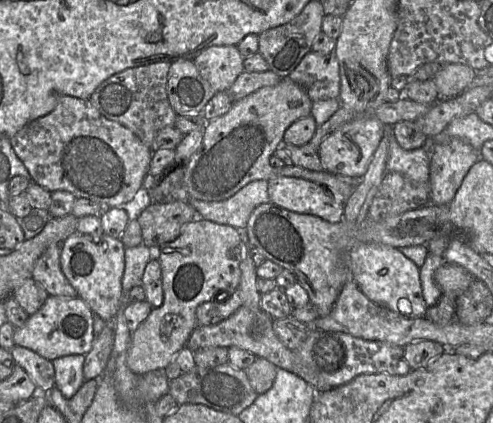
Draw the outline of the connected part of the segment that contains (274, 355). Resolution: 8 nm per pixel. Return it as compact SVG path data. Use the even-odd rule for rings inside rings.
M241 306L228 318L212 325L196 326L191 333L186 347L194 353L197 350L208 347L236 346L253 353L256 357L262 357L273 363L277 368L283 368L302 378L310 384L316 393L322 393L333 389L328 386L323 379L310 367L302 363L295 351L285 347L274 332L273 319L262 309L252 310L246 306Z

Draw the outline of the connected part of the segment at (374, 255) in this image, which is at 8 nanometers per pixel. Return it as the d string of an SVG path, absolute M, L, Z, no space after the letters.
M358 243L346 256L351 280L369 300L405 317L425 316L428 306L422 294L419 267L399 248L385 244Z

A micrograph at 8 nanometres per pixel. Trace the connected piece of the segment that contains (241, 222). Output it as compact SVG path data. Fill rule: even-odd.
M268 180L252 181L223 201L190 200L188 202L204 220L244 229L253 210L261 204L270 202Z

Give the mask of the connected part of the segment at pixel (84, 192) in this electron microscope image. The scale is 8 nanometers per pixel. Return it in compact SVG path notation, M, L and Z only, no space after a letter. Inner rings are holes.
M60 95L55 109L20 129L10 142L34 182L49 192L67 191L76 198L88 198L106 208L121 207L133 200L150 171L153 151L129 128L103 116L89 99Z

